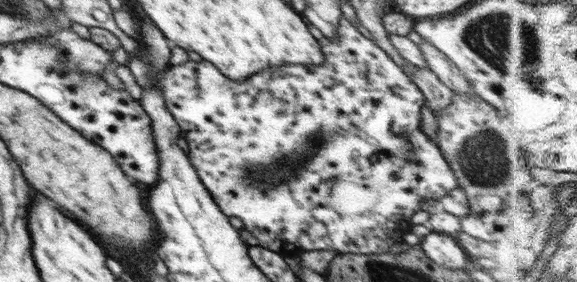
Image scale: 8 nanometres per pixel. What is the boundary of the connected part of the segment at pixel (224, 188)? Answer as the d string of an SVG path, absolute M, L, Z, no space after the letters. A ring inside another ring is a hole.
M344 16L340 19L338 36L332 37L331 40L323 39L321 47L323 57L325 57L321 65L305 66L286 63L277 69L271 67L269 71L257 73L245 81L229 79L209 61L189 60L187 63L170 66L167 71L158 73L158 75L152 73L152 69L147 63L133 56L130 56L126 66L131 70L133 77L143 90L157 86L162 91L166 108L180 127L180 137L187 140L189 145L189 154L187 155L190 163L195 166L201 183L209 190L213 201L225 215L238 217L245 223L245 229L257 238L259 246L277 254L286 255L312 250L329 251L327 247L333 247L331 251L337 252L337 247L341 247L341 243L345 243L345 247L349 247L349 243L353 243L353 247L357 247L357 251L385 254L388 253L391 245L401 244L404 241L403 236L411 231L411 217L421 210L421 203L427 199L438 200L447 195L458 187L458 179L449 167L448 161L443 157L440 147L421 129L421 107L426 103L428 97L423 95L423 92L402 70L402 67L399 67L372 39L363 36ZM357 127L361 131L353 133Z

